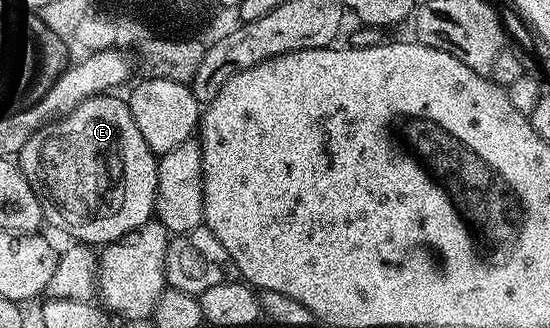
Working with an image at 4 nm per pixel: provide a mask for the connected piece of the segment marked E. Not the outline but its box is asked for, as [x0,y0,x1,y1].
[18,95,158,247]

